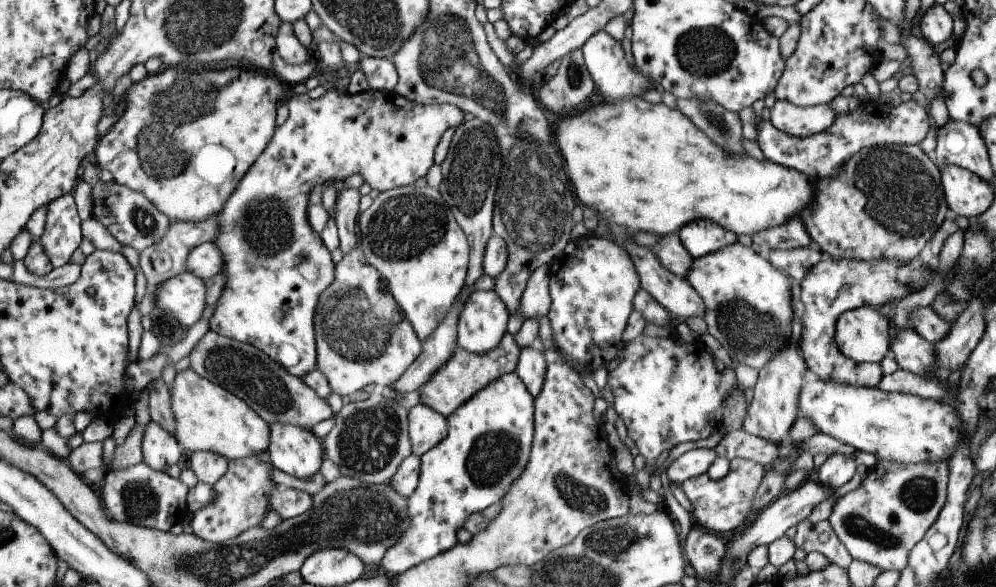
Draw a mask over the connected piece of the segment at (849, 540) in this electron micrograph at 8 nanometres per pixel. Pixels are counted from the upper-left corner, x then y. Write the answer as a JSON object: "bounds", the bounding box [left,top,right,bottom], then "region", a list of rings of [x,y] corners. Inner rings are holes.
{"bounds":[828,460,949,570],"region":[[[878,460],[856,490],[840,496],[828,518],[832,530],[844,544],[853,560],[860,560],[878,566],[882,570],[902,570],[906,568],[907,556],[944,508],[949,482],[949,464],[940,460],[936,464],[923,462],[918,464],[898,464],[897,462]]]}

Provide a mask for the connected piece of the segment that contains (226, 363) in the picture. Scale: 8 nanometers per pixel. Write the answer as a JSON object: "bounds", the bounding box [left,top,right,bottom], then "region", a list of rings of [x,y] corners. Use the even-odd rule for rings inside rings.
{"bounds":[189,330,335,429],"region":[[[209,330],[189,354],[190,368],[243,400],[269,425],[280,422],[309,429],[335,414],[332,408],[301,377],[290,374],[282,365],[251,344],[232,340]]]}

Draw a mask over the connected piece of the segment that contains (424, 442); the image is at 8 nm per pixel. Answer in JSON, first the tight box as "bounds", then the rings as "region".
{"bounds":[408,403,447,457],"region":[[[418,403],[408,412],[412,454],[421,457],[446,438],[447,418],[425,404]]]}

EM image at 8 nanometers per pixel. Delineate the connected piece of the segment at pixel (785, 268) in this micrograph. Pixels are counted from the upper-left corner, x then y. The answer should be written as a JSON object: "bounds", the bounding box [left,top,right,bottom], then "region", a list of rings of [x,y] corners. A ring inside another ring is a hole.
{"bounds":[770,246,826,282],"region":[[[815,246],[770,252],[772,266],[794,278],[796,282],[802,282],[810,268],[814,268],[825,257],[826,254]]]}

